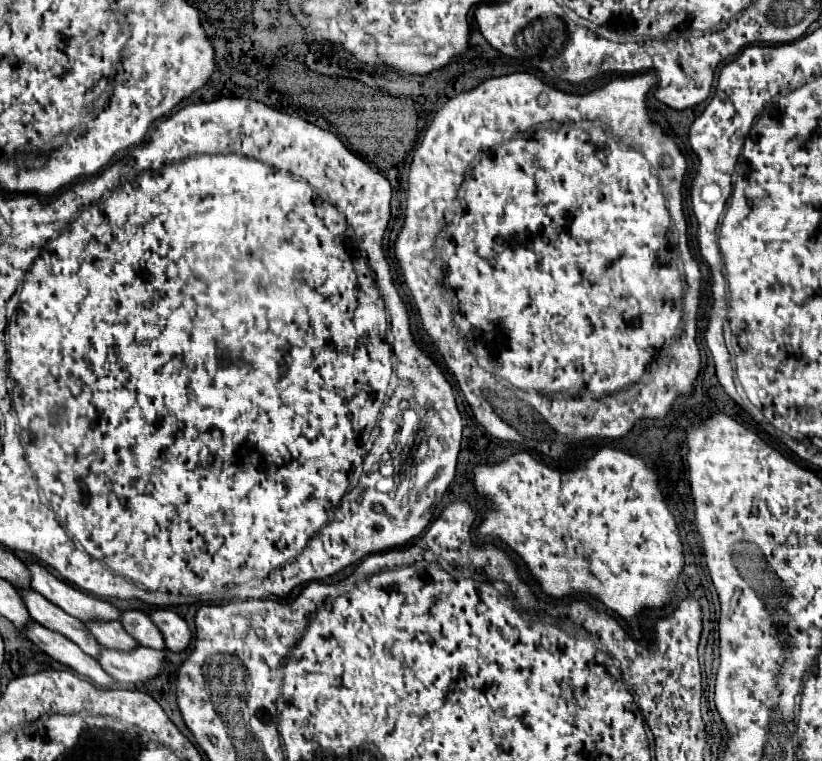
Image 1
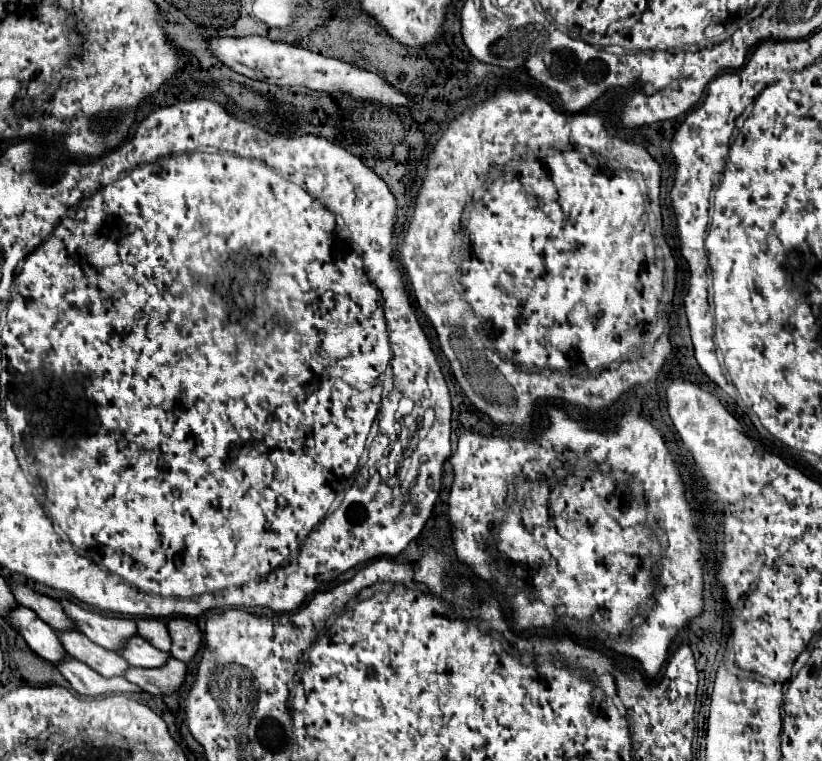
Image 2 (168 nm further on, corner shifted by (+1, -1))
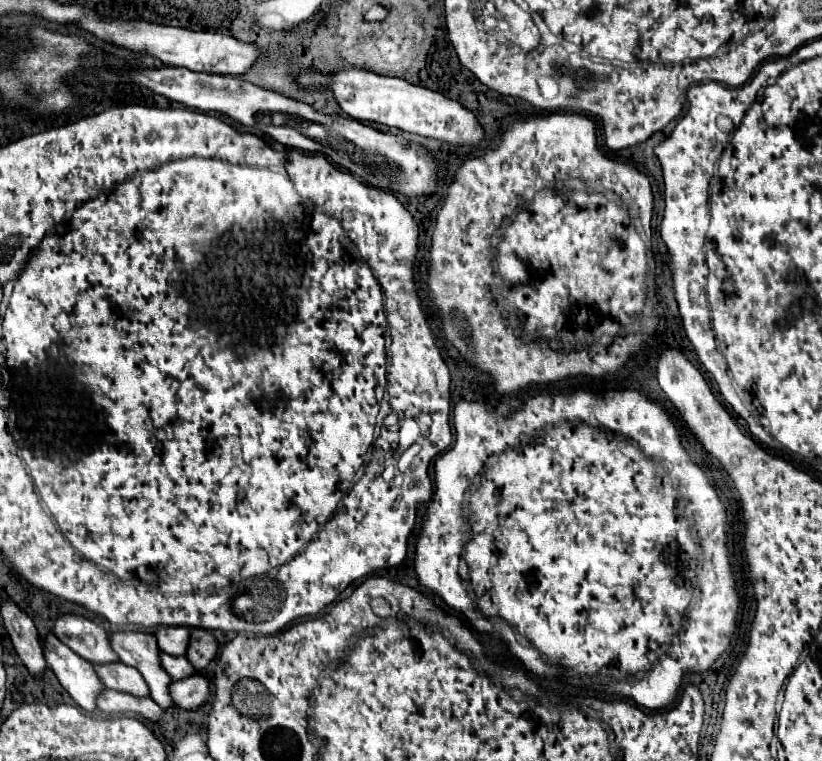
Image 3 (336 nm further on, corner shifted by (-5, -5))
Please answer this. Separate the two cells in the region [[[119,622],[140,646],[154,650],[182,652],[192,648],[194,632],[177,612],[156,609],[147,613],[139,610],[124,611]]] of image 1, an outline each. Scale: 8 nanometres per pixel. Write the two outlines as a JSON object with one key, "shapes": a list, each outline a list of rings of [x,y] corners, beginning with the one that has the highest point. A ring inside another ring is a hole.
{"shapes":[[[[170,608],[156,609],[148,615],[164,635],[166,649],[179,653],[192,648],[194,632],[190,631],[189,624],[177,612]]],[[[127,610],[123,612],[119,622],[140,646],[165,651],[164,635],[147,613],[139,610]]]]}

